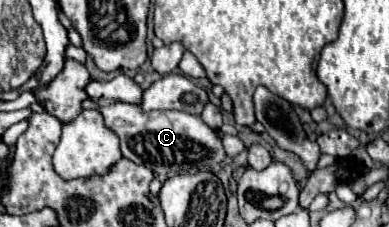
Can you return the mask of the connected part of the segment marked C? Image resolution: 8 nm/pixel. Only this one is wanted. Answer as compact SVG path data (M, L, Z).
M84 101L84 109L98 109L106 125L120 139L122 157L134 161L136 165L146 165L156 175L182 175L182 173L198 173L204 169L212 169L226 159L226 151L220 139L220 131L206 125L200 115L182 113L182 111L152 111L144 115L138 105L132 103L116 103L108 107L98 107L96 101Z

